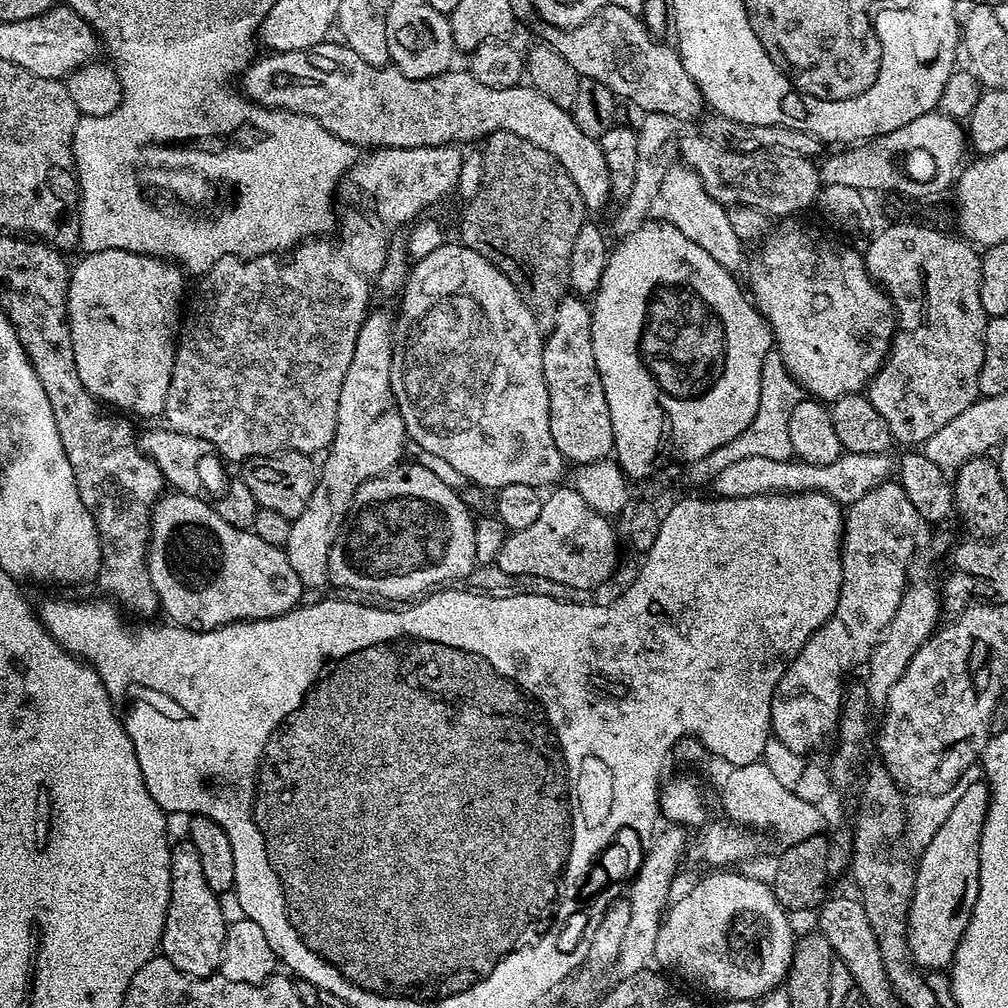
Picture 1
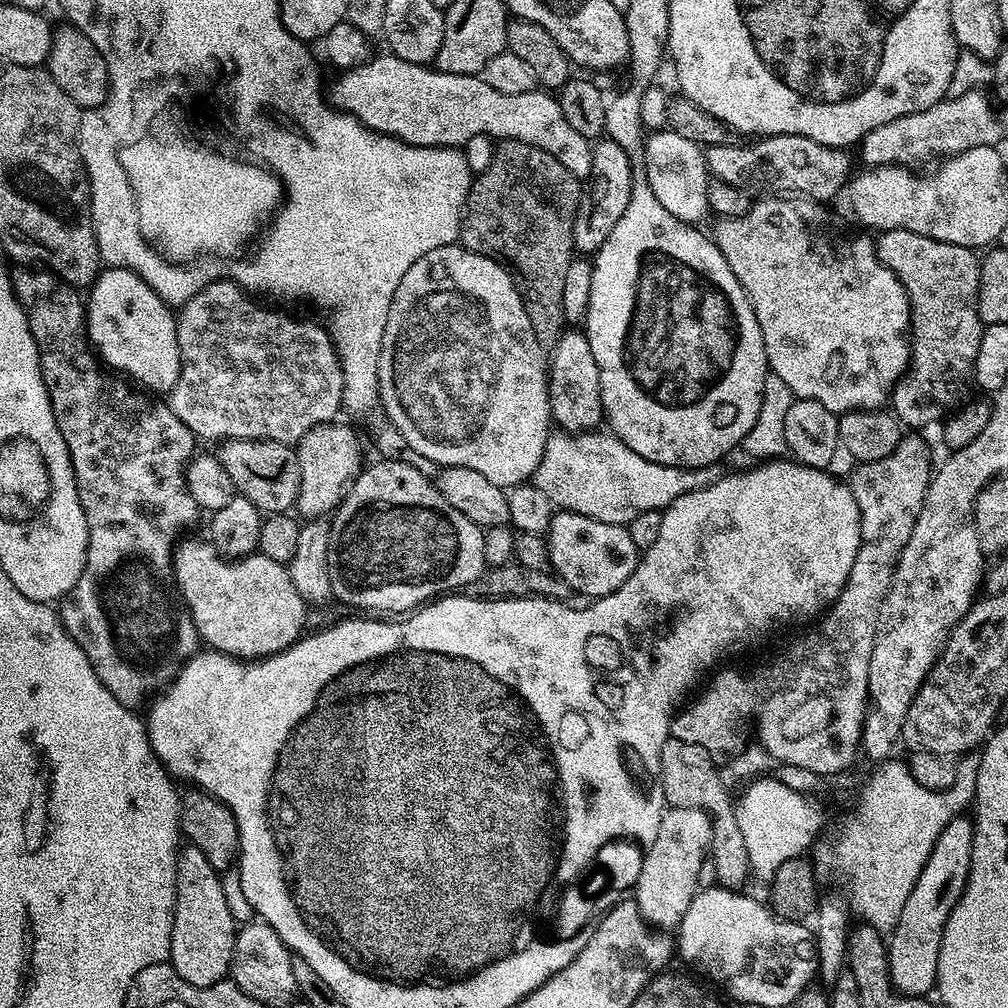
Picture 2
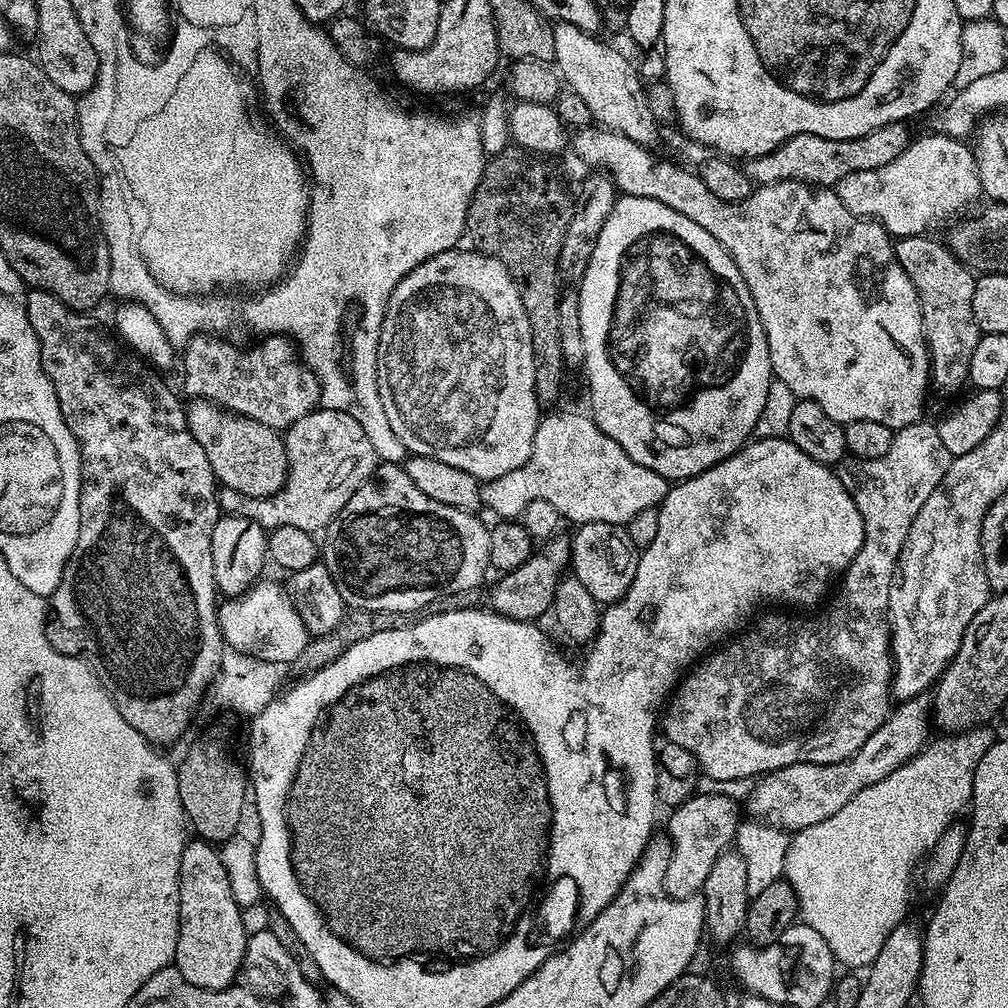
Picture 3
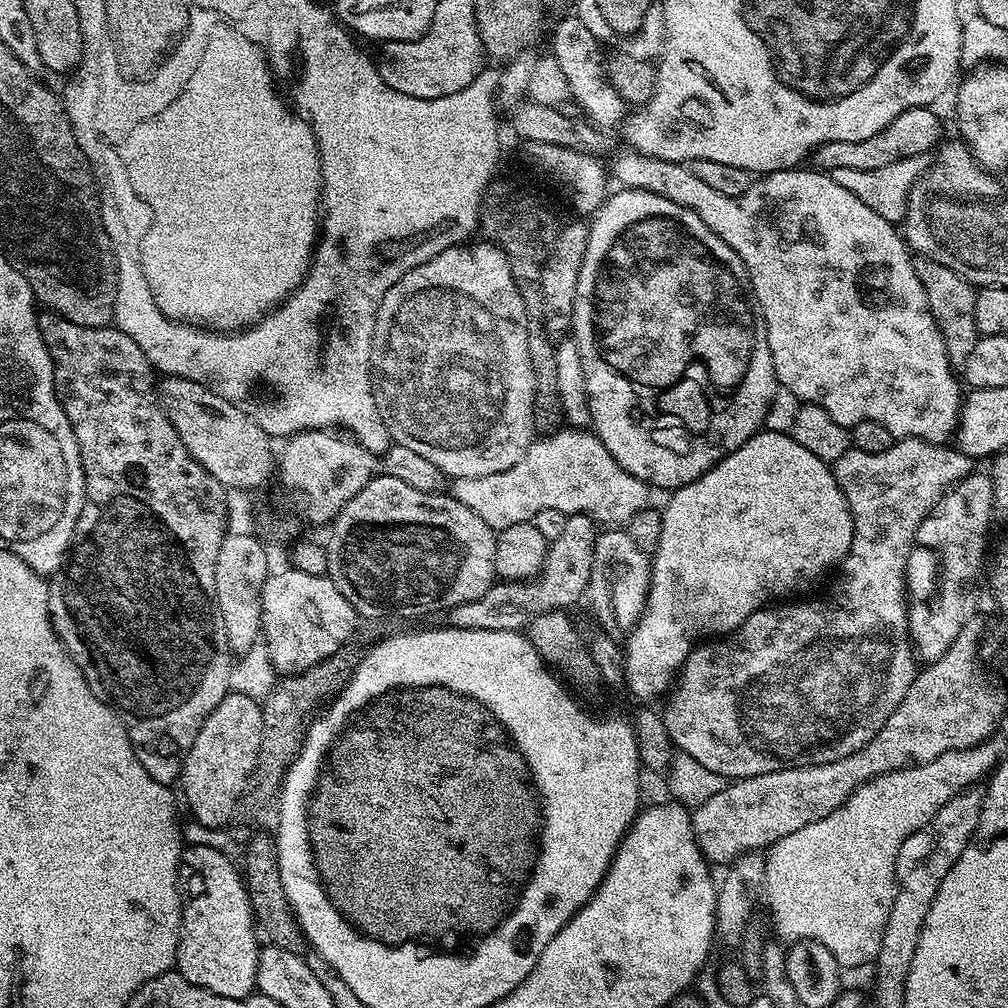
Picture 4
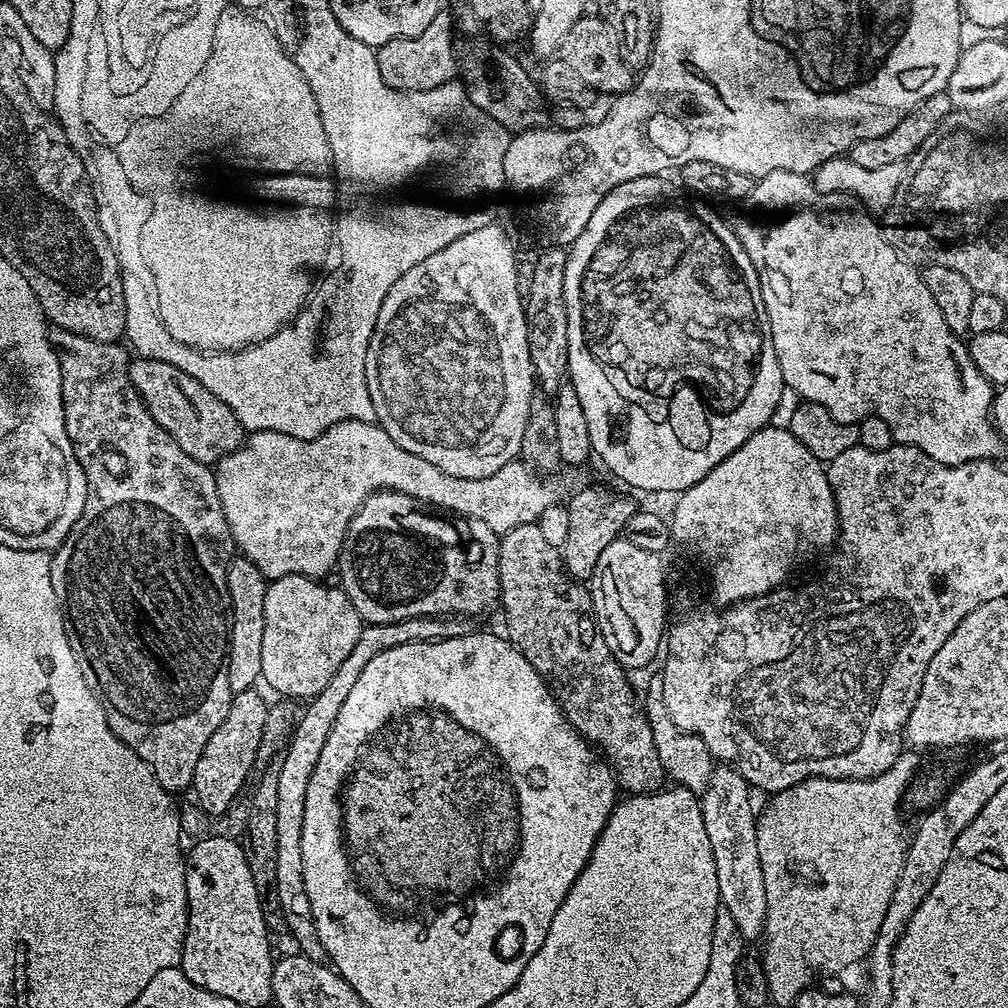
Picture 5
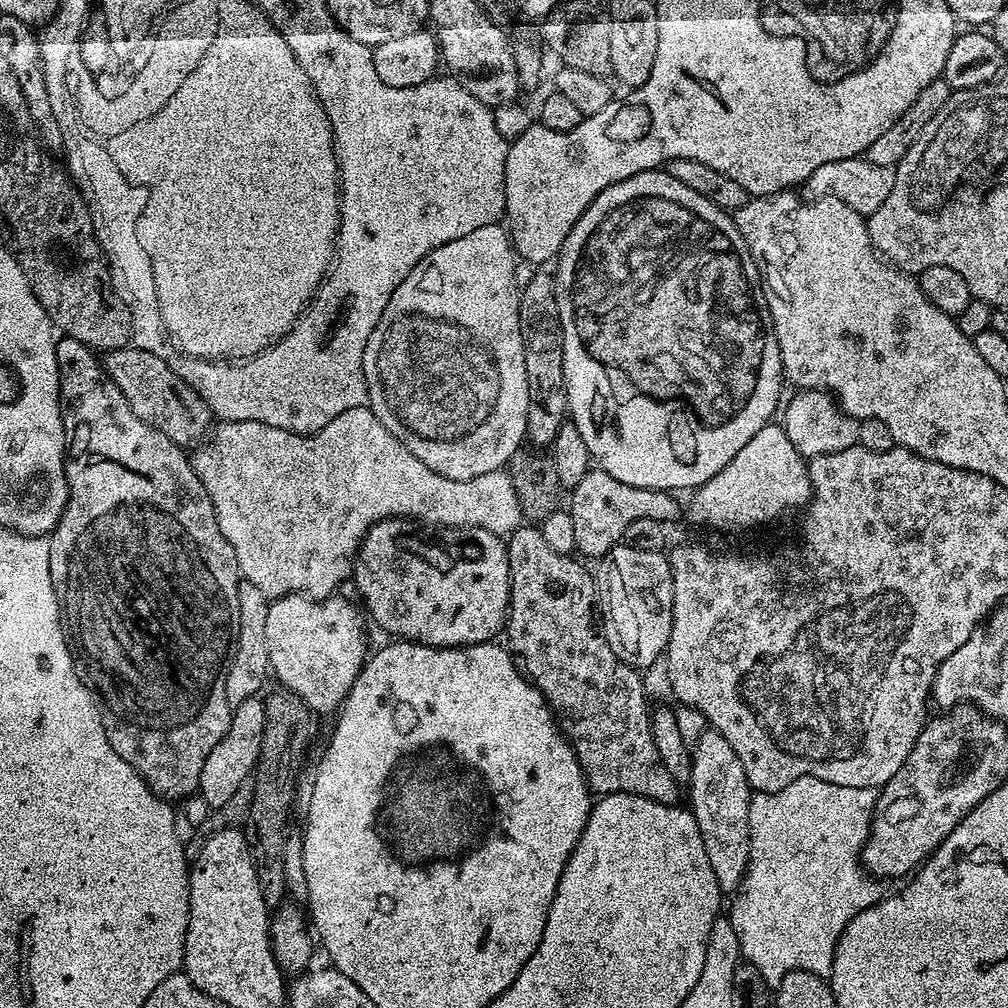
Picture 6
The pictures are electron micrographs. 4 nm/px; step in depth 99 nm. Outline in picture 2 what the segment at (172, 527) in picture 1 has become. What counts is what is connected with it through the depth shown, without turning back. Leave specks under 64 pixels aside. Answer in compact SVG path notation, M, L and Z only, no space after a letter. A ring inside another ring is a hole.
M207 539L183 540L175 545L172 554L174 587L194 622L197 637L203 643L205 640L209 649L225 652L233 658L263 658L283 652L300 639L306 628L306 605L298 590L294 590L285 565L259 554L225 558Z

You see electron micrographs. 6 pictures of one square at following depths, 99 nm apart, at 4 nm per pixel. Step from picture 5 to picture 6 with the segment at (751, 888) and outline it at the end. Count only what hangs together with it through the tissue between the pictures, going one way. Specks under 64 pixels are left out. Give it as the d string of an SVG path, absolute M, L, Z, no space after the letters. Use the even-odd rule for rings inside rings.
M707 730L691 745L692 773L686 787L686 800L690 810L698 822L698 830L702 834L702 846L706 846L706 855L710 858L710 866L714 869L714 878L718 878L721 893L732 894L739 889L748 869L750 854L750 802L754 789L748 784L746 770L742 770L742 762L738 762L738 754L734 754L734 746L722 738L714 730Z

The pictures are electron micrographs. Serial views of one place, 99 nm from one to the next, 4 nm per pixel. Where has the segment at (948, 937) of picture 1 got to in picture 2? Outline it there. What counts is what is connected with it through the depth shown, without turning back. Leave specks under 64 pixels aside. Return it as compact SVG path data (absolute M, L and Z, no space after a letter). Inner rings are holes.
M954 817L938 834L934 850L930 850L930 858L926 858L926 866L922 866L922 874L918 874L918 882L914 882L914 890L910 890L910 898L906 898L906 906L902 906L902 914L898 914L898 922L887 937L890 978L903 996L927 997L928 991L935 989L942 930L964 893L970 870L973 821L966 817Z

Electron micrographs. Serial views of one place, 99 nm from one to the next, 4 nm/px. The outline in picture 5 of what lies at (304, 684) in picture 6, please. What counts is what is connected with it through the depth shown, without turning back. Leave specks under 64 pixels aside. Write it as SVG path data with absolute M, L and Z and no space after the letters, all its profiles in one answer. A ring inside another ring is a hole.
M283 576L277 580L271 581L266 590L266 630L262 630L262 680L268 683L276 692L281 692L281 697L297 696L301 702L307 701L309 698L316 696L322 690L326 690L326 682L330 682L330 678L334 678L334 674L338 674L338 666L342 666L342 662L346 662L350 650L354 650L354 642L358 642L358 634L362 627L362 621L358 610L354 610L354 606L350 602L350 598L344 592L343 588L333 586L327 588L324 582L311 576Z

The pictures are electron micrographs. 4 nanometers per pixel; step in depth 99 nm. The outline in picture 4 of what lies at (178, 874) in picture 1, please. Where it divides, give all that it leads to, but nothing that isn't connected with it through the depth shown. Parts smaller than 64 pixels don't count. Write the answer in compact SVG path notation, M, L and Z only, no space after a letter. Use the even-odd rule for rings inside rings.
M210 846L185 847L180 853L180 895L182 897L182 911L180 914L180 945L176 951L175 967L180 975L185 976L194 986L202 986L222 998L238 998L244 1000L247 996L253 995L257 991L256 975L258 974L258 958L260 957L261 941L256 941L258 937L258 925L252 915L250 898L248 897L248 887L244 885L244 877L241 869L232 865L233 857L226 853L220 853Z

